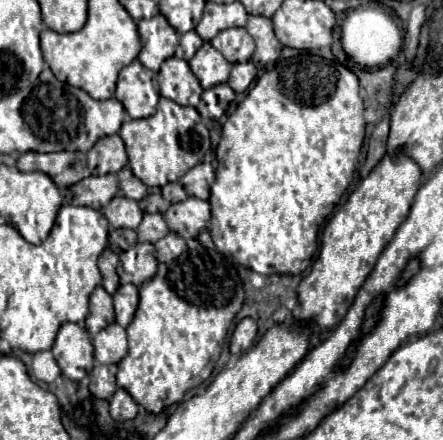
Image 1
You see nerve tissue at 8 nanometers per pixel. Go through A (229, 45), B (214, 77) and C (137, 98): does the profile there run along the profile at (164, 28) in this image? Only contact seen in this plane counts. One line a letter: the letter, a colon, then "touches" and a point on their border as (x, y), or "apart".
A: apart
B: apart
C: touches (145, 67)

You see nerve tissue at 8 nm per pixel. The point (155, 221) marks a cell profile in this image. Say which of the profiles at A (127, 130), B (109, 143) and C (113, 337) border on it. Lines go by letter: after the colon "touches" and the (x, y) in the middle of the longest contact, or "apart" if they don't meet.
A: apart
B: apart
C: apart

